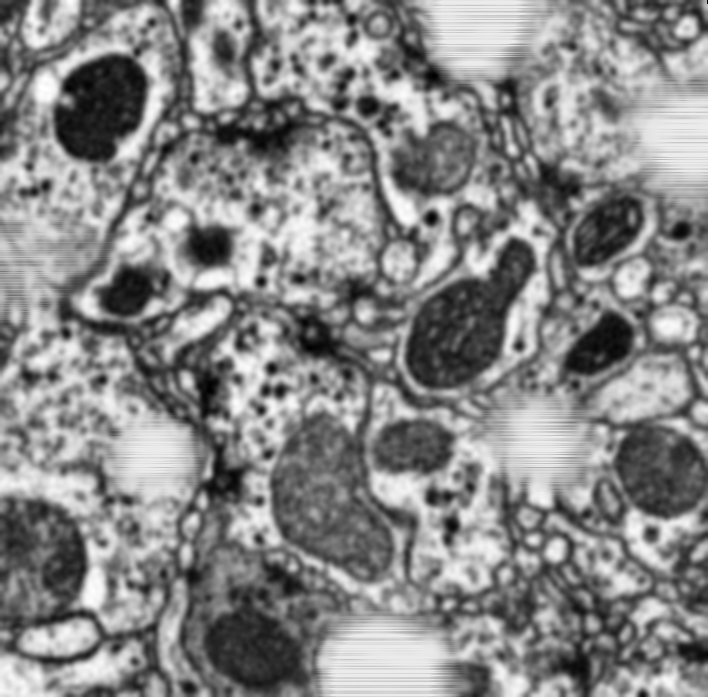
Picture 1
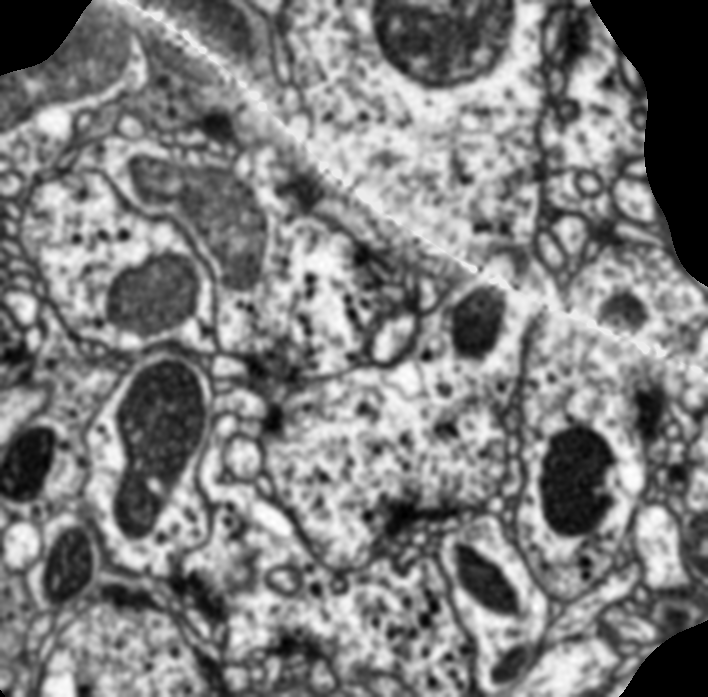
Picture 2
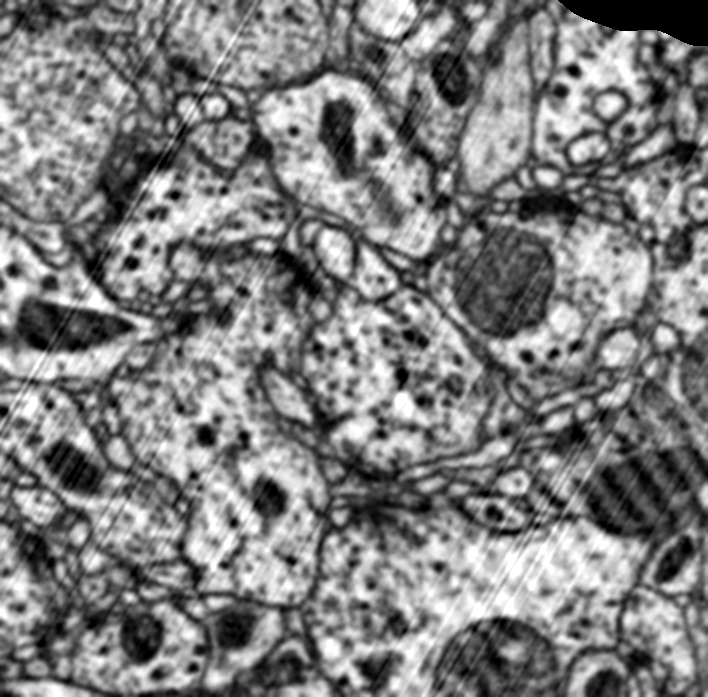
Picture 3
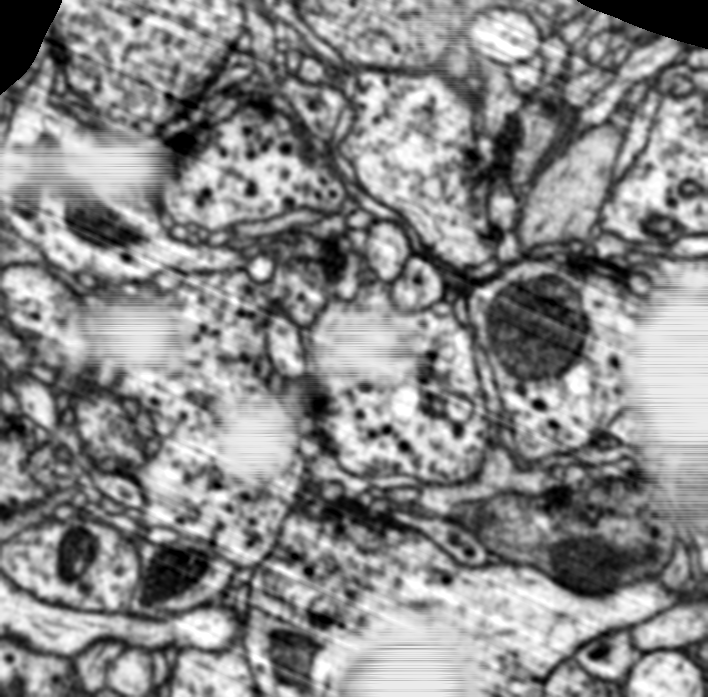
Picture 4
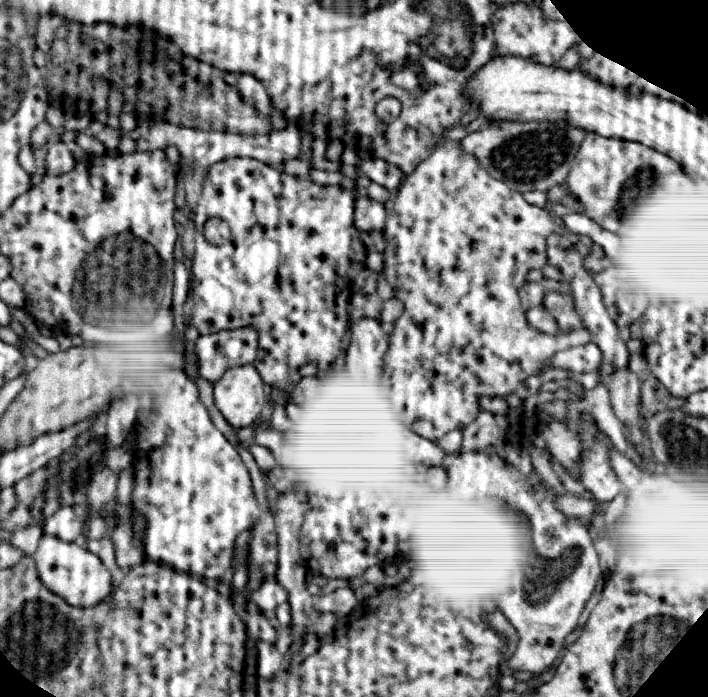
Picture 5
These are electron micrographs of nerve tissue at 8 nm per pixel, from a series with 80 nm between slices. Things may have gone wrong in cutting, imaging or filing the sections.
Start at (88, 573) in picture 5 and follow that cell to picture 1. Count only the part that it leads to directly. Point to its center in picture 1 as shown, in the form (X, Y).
(631, 281)

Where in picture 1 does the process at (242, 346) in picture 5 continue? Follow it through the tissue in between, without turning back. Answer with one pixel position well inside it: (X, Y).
(432, 157)

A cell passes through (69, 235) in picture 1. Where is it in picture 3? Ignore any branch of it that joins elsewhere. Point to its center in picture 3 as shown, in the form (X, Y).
(40, 426)

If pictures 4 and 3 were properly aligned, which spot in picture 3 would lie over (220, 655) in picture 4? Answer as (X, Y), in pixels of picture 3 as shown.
(307, 696)

